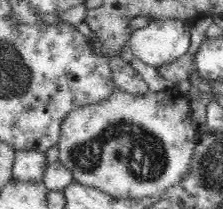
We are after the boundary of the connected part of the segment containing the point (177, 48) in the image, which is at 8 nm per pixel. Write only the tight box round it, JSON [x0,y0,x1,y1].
[126,19,193,67]

